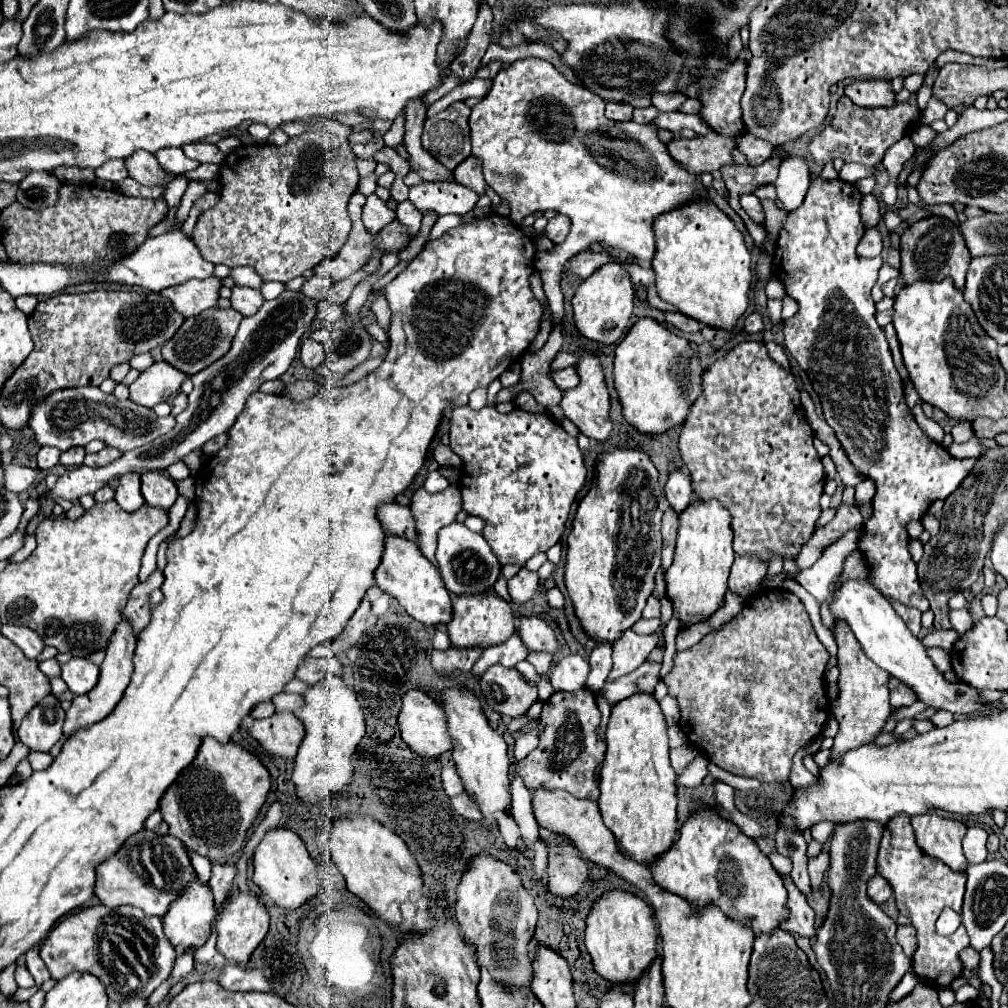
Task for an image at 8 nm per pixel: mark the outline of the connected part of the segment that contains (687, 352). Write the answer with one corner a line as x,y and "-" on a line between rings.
643,317
627,331
625,339
617,345
613,375
615,375
615,389
619,393
619,401
623,405
625,419
631,425
635,425
641,433
653,435
653,433
663,433
677,423
683,423
689,407
695,403
695,399
701,393
703,369
701,369
699,359
695,357
693,349
689,347
689,343
683,337
671,333
659,321
655,321
651,317

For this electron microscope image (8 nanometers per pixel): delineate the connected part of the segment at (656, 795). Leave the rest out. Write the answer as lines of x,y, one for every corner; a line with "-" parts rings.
633,693
631,697
615,703
611,707
611,717
605,731
607,741
607,753
601,767
601,797
599,797
599,809
603,823
615,833
619,847
635,861
649,863
649,859
661,855
667,851
675,837
677,837
677,815
675,815
675,771
669,761
669,737
667,737
667,721
659,707
659,701
653,693

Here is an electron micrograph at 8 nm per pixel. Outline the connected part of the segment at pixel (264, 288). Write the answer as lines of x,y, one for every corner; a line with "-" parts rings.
263,283
261,285
261,295
265,297
265,299
275,299
279,293
283,293
283,289
285,289
285,285
283,283

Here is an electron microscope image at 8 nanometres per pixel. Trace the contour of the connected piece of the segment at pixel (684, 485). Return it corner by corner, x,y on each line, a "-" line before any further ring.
673,469
665,485
665,497
677,513
681,513
689,503
693,503
695,493
691,491
691,475
683,469

